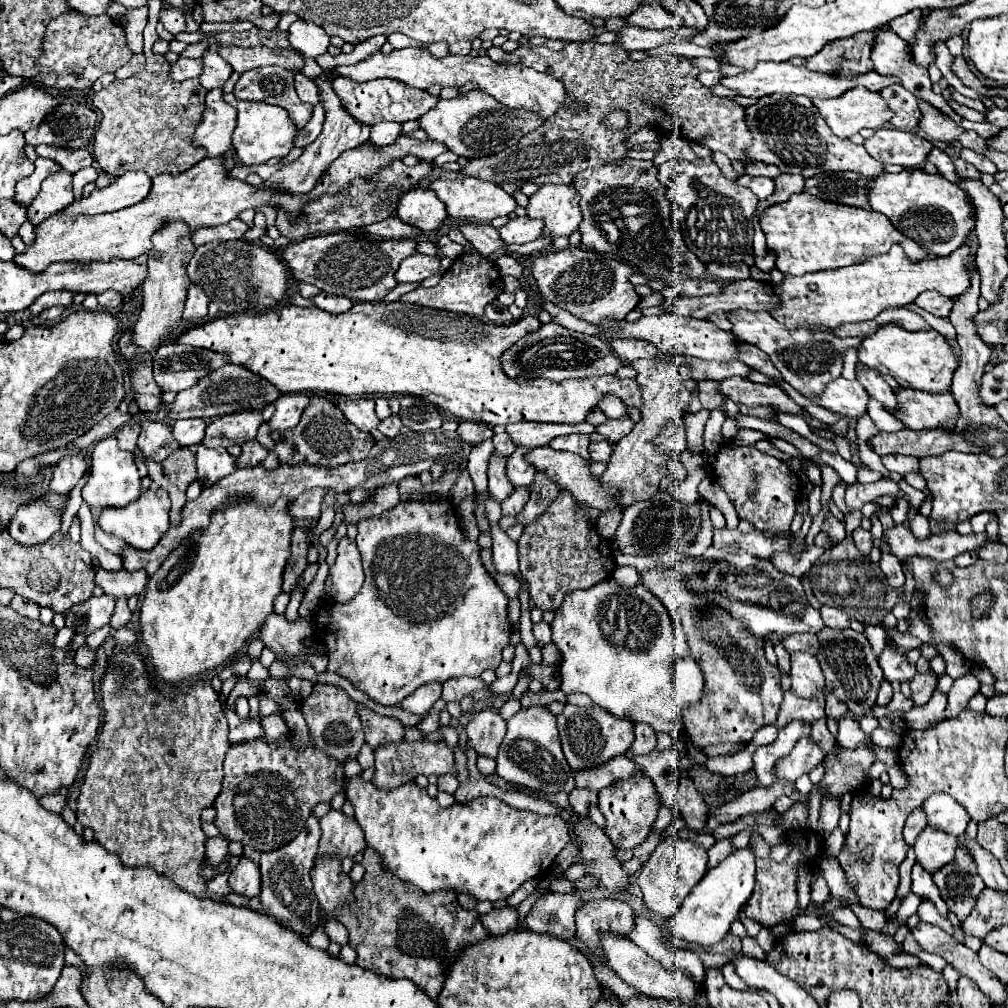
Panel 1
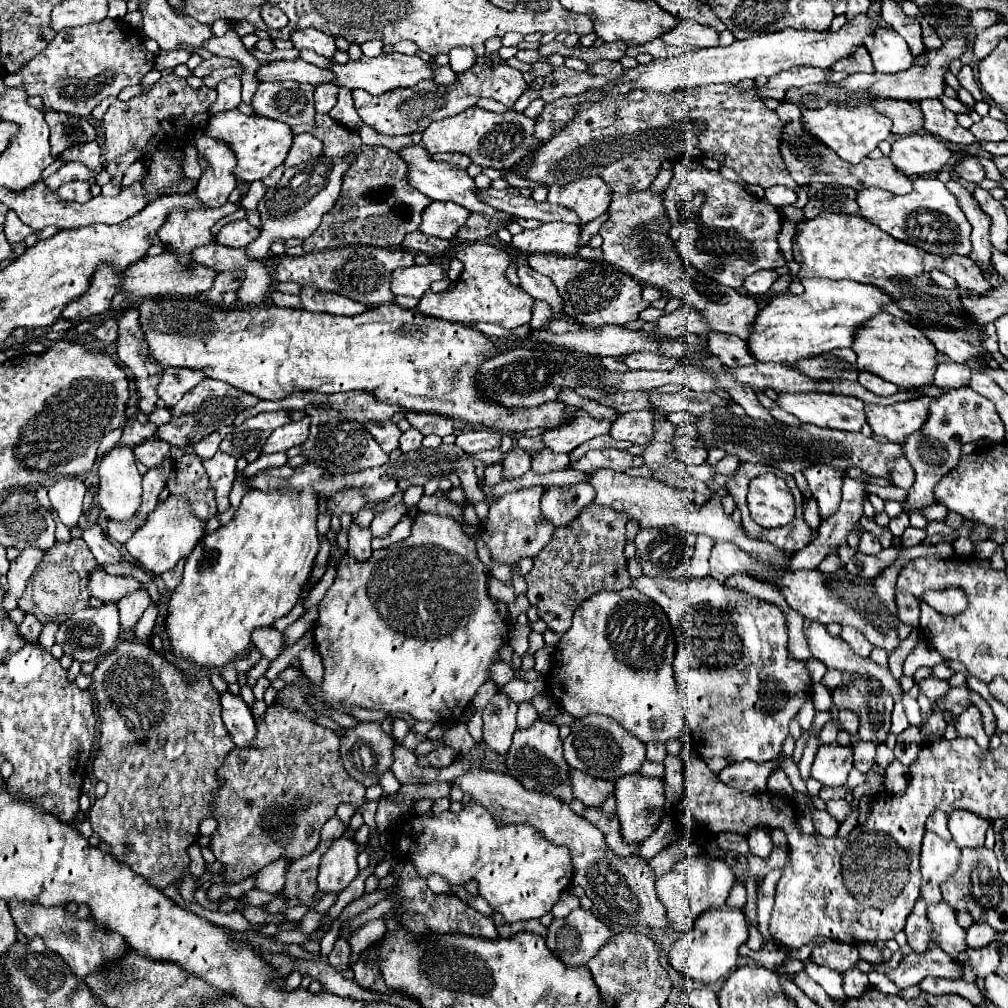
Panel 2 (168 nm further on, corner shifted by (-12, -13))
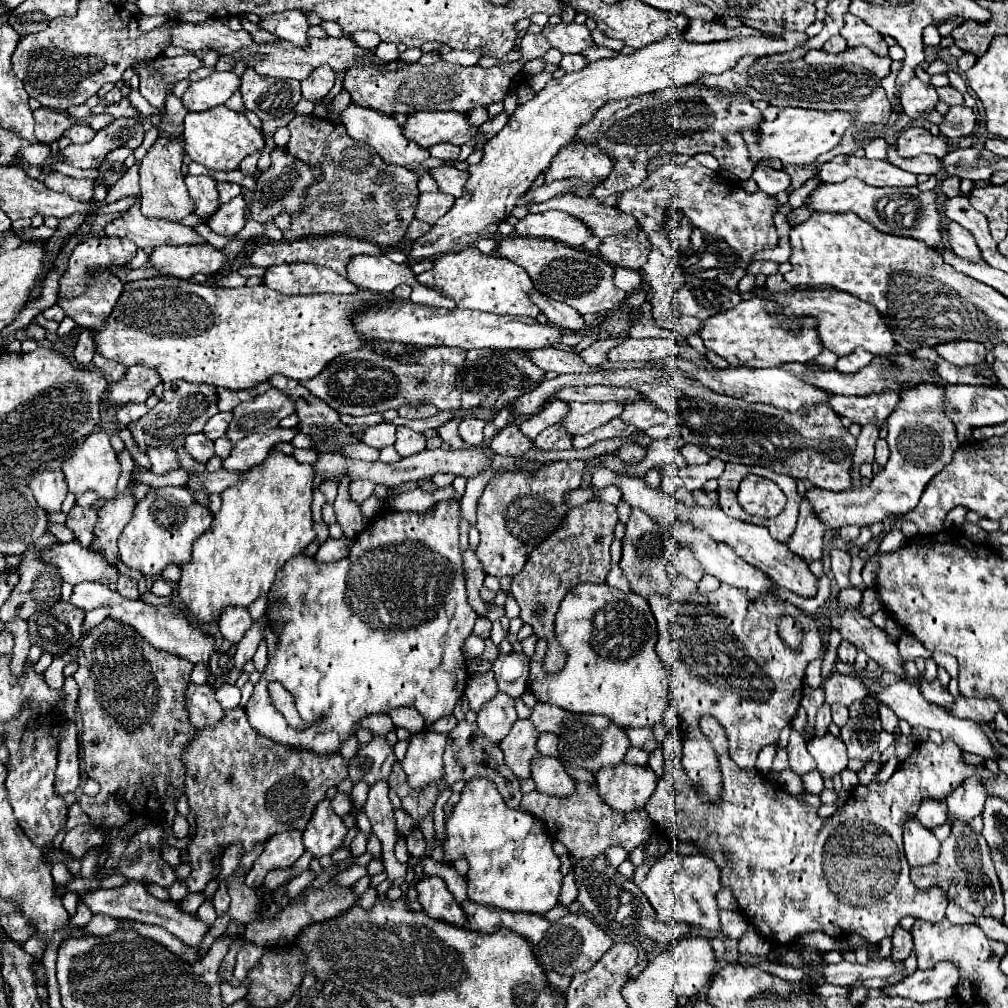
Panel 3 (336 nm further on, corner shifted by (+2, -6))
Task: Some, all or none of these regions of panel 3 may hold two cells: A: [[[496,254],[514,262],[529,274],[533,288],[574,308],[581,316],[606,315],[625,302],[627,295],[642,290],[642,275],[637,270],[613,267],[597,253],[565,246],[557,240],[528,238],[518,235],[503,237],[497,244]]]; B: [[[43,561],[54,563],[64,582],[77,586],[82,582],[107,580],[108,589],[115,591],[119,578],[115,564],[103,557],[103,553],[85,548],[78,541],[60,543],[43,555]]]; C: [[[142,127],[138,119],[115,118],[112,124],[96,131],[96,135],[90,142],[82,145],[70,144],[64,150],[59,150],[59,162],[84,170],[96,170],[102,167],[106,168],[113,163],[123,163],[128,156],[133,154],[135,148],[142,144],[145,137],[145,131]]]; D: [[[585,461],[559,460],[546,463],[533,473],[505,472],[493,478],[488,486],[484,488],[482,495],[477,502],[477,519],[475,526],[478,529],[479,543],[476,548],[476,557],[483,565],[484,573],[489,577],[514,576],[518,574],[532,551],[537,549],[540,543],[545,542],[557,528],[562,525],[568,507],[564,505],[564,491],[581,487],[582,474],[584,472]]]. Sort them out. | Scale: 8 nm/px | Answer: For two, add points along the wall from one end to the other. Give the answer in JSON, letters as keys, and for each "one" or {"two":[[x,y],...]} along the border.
{"A":{"two":[[614,267],[612,281],[627,294]]},"B":"one","C":{"two":[[133,150],[124,145],[111,150],[104,158],[100,165],[101,167]]},"D":"one"}

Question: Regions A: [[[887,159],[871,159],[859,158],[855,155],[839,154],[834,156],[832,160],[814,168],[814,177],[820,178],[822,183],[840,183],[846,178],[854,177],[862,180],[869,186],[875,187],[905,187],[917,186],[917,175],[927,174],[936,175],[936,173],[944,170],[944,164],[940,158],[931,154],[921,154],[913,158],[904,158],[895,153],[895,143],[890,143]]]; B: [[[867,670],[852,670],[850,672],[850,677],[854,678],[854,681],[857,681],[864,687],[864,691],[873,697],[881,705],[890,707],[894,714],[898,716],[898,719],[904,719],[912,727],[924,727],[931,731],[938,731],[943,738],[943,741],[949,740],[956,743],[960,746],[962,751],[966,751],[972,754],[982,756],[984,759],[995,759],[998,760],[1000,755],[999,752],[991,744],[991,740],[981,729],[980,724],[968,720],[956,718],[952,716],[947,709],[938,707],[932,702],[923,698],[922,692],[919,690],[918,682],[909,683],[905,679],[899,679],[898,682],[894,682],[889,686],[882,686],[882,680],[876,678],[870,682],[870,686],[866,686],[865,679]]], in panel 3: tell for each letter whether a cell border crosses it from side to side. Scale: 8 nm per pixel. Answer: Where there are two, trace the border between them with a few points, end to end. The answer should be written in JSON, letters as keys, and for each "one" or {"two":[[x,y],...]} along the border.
{"A":{"two":[[886,159],[901,169],[917,174]]},"B":"one"}

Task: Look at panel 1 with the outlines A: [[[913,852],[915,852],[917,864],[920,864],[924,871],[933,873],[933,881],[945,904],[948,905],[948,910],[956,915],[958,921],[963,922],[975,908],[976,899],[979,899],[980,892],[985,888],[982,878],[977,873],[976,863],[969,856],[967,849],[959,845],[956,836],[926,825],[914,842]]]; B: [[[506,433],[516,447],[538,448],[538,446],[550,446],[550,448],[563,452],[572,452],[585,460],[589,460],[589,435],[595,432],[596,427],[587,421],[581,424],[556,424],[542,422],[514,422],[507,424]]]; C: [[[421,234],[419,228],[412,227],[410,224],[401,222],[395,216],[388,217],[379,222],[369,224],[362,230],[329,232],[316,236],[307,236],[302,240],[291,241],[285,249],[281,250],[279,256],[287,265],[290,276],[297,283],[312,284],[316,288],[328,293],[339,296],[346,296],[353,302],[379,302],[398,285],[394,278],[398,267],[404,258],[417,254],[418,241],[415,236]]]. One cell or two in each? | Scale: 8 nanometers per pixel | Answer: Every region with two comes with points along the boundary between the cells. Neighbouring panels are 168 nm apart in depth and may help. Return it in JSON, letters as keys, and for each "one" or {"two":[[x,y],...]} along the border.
{"A":{"two":[[959,845],[954,852],[953,858],[933,873]]},"B":{"two":[[589,434],[570,433],[568,435],[561,435],[553,438],[548,444]]},"C":{"two":[[362,230],[381,238],[414,238]]}}

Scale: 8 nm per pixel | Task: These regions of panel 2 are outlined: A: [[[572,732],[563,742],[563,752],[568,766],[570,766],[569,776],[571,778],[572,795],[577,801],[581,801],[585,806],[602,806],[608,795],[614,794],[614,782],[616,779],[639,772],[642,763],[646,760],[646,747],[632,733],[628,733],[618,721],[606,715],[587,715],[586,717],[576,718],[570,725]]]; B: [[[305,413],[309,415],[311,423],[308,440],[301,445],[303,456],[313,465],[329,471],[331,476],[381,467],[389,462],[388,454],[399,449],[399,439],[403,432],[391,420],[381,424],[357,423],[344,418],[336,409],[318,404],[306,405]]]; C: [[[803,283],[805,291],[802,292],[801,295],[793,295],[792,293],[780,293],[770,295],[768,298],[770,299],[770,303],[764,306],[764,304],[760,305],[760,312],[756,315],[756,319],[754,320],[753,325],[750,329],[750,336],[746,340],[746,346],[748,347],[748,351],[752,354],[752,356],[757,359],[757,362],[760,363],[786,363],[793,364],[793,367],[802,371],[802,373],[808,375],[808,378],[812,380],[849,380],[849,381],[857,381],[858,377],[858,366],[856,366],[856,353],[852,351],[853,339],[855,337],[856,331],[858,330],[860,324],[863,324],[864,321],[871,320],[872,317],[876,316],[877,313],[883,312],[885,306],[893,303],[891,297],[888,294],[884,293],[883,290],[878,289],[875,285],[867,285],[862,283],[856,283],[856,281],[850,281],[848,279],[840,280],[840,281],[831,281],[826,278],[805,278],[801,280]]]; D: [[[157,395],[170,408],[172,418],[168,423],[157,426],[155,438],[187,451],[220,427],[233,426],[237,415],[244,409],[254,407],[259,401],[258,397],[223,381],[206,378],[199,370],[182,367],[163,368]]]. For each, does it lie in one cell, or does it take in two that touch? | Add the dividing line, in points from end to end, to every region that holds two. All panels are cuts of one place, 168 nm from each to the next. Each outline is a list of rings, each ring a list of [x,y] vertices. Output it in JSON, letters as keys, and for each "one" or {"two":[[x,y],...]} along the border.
{"A":{"two":[[571,768],[583,770],[593,777],[603,778],[612,782]]},"B":{"two":[[365,424],[369,434],[388,453]]},"C":{"two":[[850,348],[834,348],[818,356],[798,359],[793,364]]},"D":{"two":[[205,378],[198,382],[170,408]]}}

